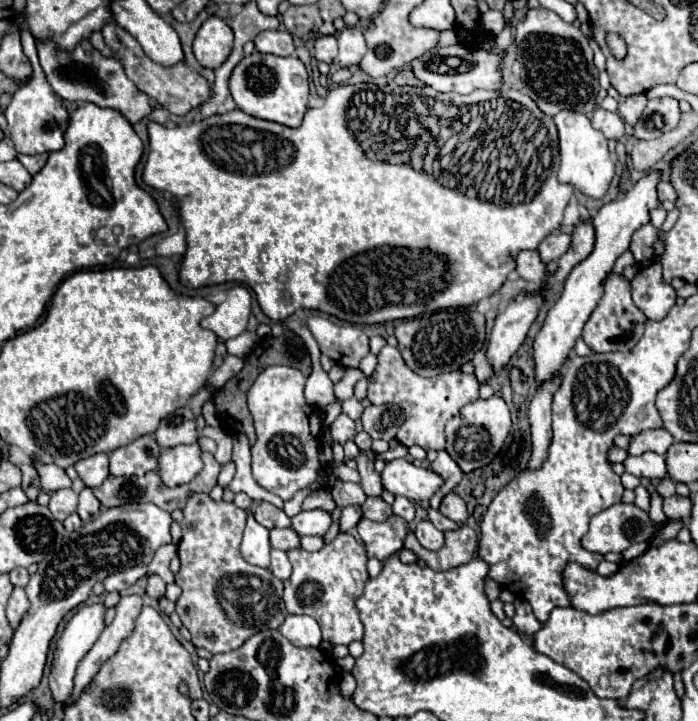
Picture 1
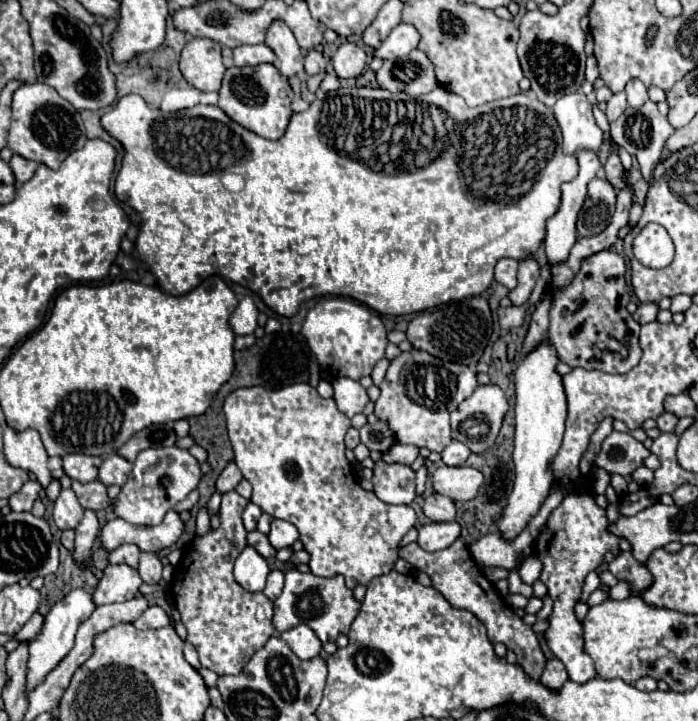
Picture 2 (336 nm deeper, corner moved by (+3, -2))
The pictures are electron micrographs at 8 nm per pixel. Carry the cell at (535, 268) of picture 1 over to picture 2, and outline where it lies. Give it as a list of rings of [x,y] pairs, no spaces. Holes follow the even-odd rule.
[[[502,258],[498,260],[496,264],[496,282],[504,284],[508,290],[514,290],[518,280],[516,280],[516,270],[518,270],[518,260],[512,260],[512,258]]]

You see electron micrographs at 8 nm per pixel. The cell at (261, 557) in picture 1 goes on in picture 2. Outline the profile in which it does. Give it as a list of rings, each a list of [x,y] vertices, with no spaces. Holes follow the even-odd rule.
[[[246,546],[234,562],[234,578],[240,586],[244,586],[244,590],[262,590],[268,572],[270,568],[266,558],[262,558],[252,546]]]

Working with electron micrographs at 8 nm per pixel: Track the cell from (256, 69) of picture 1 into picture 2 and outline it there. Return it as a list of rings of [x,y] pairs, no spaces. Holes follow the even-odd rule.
[[[274,64],[228,68],[218,94],[220,94],[218,106],[240,126],[244,126],[268,140],[278,140],[284,136],[290,116],[292,116],[290,104],[294,98],[294,90]]]

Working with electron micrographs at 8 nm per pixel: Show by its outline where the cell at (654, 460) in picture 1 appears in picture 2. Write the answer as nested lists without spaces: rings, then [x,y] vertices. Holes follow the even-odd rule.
[[[614,430],[602,442],[602,450],[596,456],[596,466],[608,470],[610,474],[630,478],[632,472],[640,468],[648,456],[650,450],[640,440],[636,440],[632,434],[622,434]]]

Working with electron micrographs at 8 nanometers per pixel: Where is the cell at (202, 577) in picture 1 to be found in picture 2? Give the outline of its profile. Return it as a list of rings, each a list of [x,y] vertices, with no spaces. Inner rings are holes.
[[[238,492],[222,494],[220,528],[208,530],[204,536],[196,536],[180,562],[174,566],[170,580],[172,600],[182,616],[182,624],[188,630],[186,642],[190,642],[200,658],[200,664],[218,676],[240,674],[244,664],[260,650],[274,634],[274,604],[262,592],[244,590],[232,574],[232,566],[246,546],[246,528],[242,524],[242,512],[248,500]]]

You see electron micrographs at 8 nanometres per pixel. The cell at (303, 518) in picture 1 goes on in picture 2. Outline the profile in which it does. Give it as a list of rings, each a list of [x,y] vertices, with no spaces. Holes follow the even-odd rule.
[[[274,520],[270,526],[270,532],[268,532],[268,538],[270,538],[272,546],[276,546],[276,550],[280,550],[286,546],[292,546],[300,538],[300,532],[294,524],[290,524],[286,520]]]

